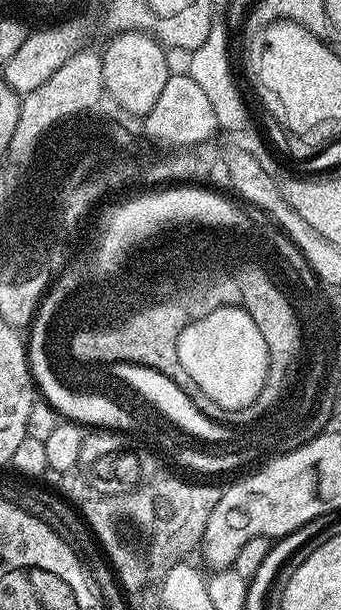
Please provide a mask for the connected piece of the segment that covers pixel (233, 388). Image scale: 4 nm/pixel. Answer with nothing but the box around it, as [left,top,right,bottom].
[177,304,268,415]

